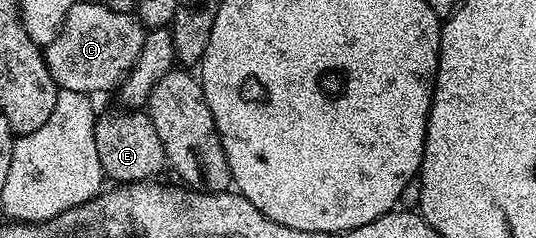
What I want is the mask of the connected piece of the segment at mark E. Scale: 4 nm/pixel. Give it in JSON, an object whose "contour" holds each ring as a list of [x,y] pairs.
{"contour":[[[117,108],[111,114],[97,115],[94,123],[96,151],[102,165],[102,173],[114,184],[148,182],[159,177],[158,173],[167,169],[168,163],[164,144],[156,133],[150,115],[145,109],[132,110]]]}

